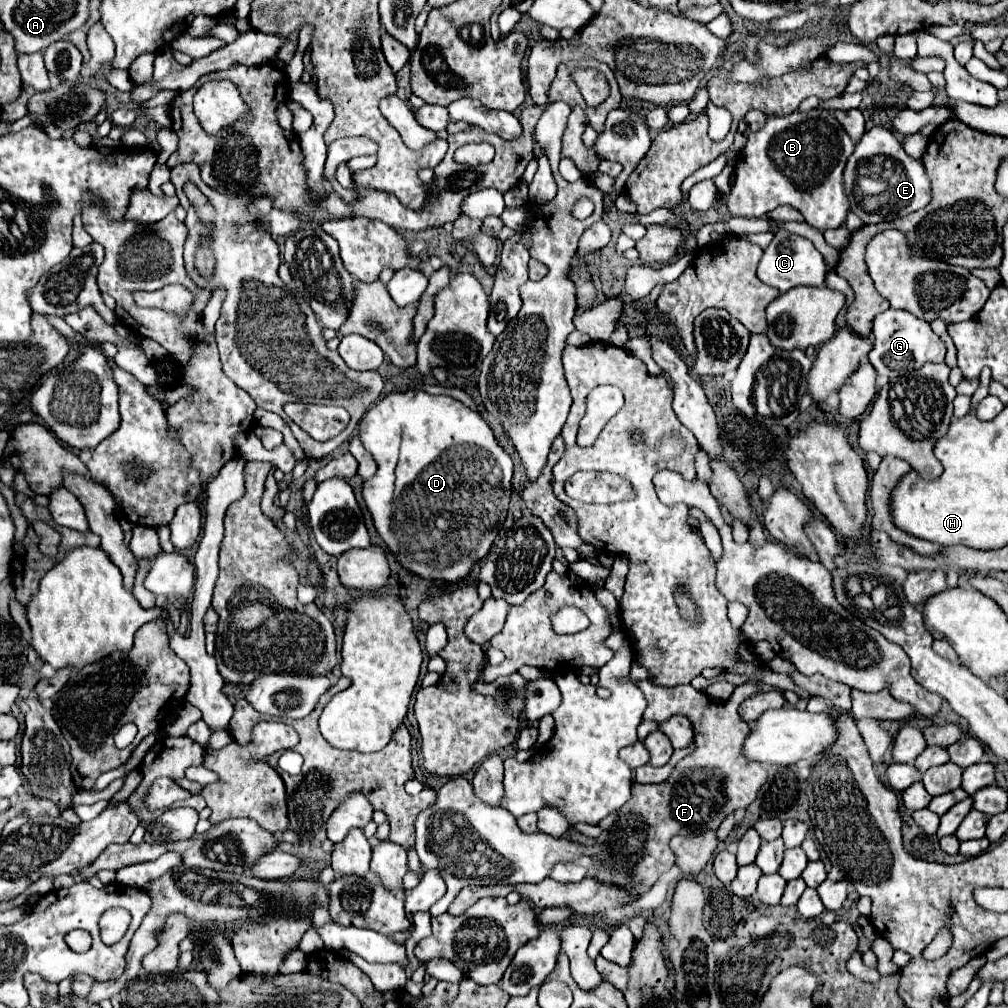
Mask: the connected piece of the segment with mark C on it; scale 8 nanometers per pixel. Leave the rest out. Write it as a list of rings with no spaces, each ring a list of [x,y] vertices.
[[[777,231],[771,245],[765,249],[759,267],[757,267],[757,277],[781,293],[799,287],[799,285],[809,285],[809,287],[821,287],[825,283],[825,263],[821,253],[815,249],[815,245],[789,231]]]

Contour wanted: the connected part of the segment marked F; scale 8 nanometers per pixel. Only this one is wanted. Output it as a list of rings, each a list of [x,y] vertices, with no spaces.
[[[639,681],[639,689],[645,693],[647,709],[643,719],[667,721],[671,715],[685,715],[693,723],[697,749],[689,757],[681,759],[667,781],[657,785],[633,783],[631,799],[627,805],[609,813],[599,825],[603,829],[599,843],[605,847],[601,855],[593,855],[593,877],[603,883],[613,883],[619,887],[645,889],[651,887],[659,875],[673,867],[675,855],[669,849],[669,841],[675,835],[693,835],[707,829],[715,831],[721,821],[735,809],[749,807],[763,783],[767,781],[767,771],[757,761],[747,761],[743,757],[743,741],[751,727],[739,717],[737,707],[745,697],[753,697],[761,689],[755,683],[745,683],[735,687],[732,695],[723,703],[713,703],[703,691],[693,689],[693,685],[651,685],[651,681]]]

